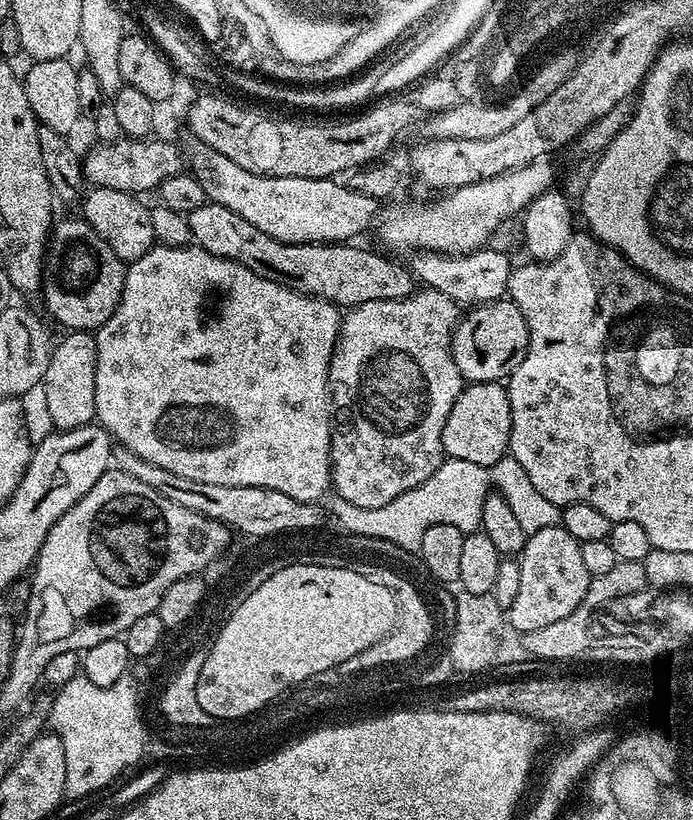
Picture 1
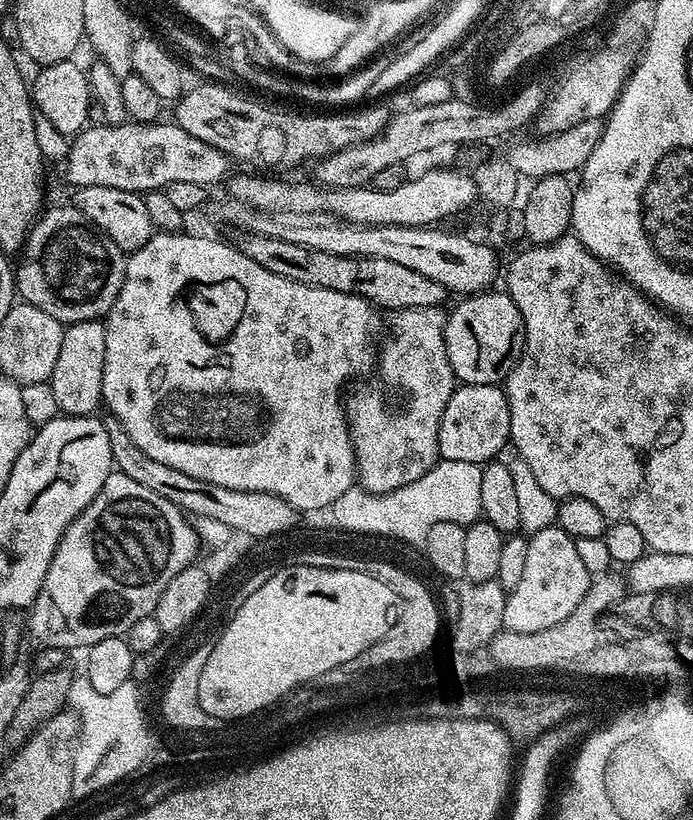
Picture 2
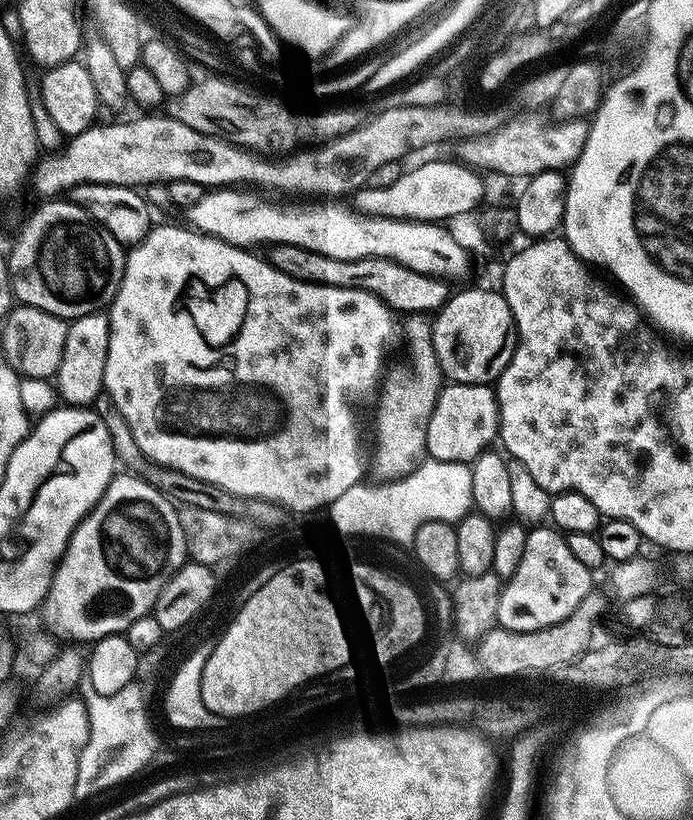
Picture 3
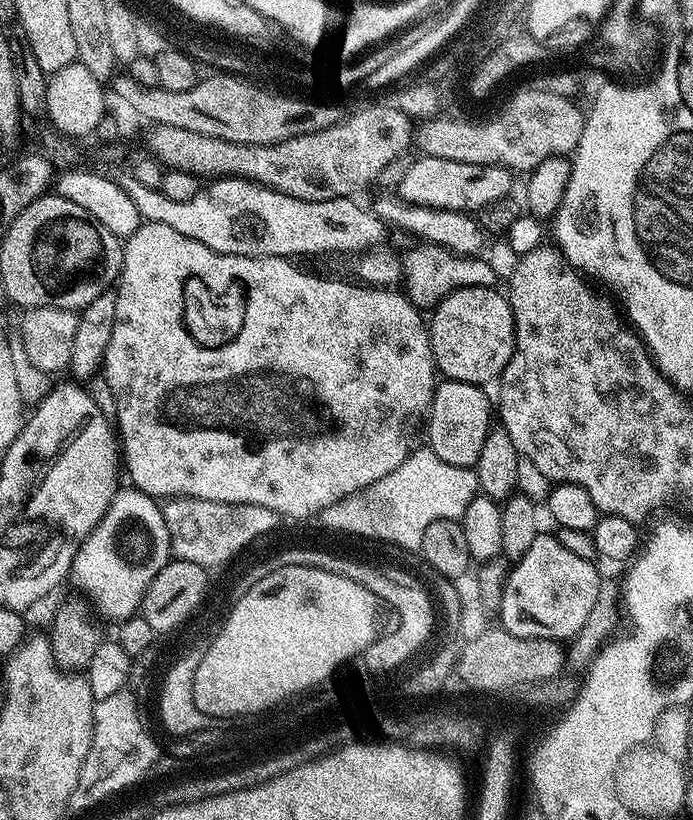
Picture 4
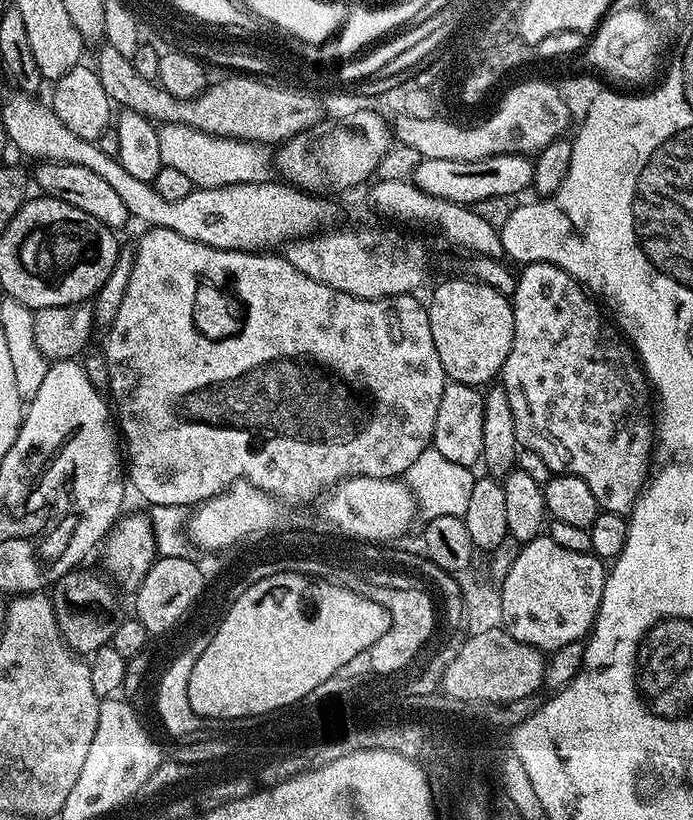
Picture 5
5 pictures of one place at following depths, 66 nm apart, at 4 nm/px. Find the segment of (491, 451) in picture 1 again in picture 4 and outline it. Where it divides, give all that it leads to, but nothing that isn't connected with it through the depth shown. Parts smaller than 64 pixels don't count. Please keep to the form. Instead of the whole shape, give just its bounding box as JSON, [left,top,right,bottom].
[428,379,490,470]

